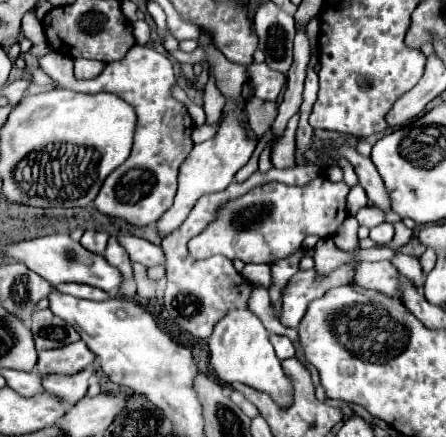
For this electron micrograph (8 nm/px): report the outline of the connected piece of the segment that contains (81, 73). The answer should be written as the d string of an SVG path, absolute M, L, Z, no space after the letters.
M85 58L75 60L75 76L79 80L95 78L99 72L103 72L103 68L105 68L105 62L99 62L99 60L85 60Z

